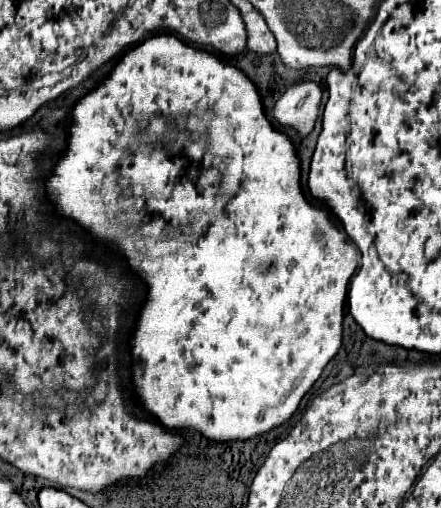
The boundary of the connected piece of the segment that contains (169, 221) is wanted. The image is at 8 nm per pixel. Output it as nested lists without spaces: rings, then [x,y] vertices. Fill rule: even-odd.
[[[175,35],[149,37],[145,43],[125,53],[103,85],[85,95],[73,107],[69,135],[69,147],[57,161],[55,171],[47,181],[49,197],[61,215],[73,217],[81,225],[87,225],[99,241],[119,247],[128,262],[129,271],[135,276],[137,274],[149,287],[147,301],[141,307],[139,321],[131,337],[131,353],[135,359],[133,365],[137,371],[137,375],[133,375],[133,383],[139,403],[145,407],[145,411],[157,417],[163,427],[195,429],[213,441],[251,439],[285,423],[341,347],[347,285],[359,267],[361,255],[357,245],[353,245],[353,241],[349,241],[347,235],[337,229],[327,209],[317,203],[307,203],[299,185],[299,159],[295,147],[287,135],[275,131],[269,125],[255,85],[239,69],[225,65],[211,53],[181,43]],[[77,131],[81,131],[81,137],[75,135]]]

